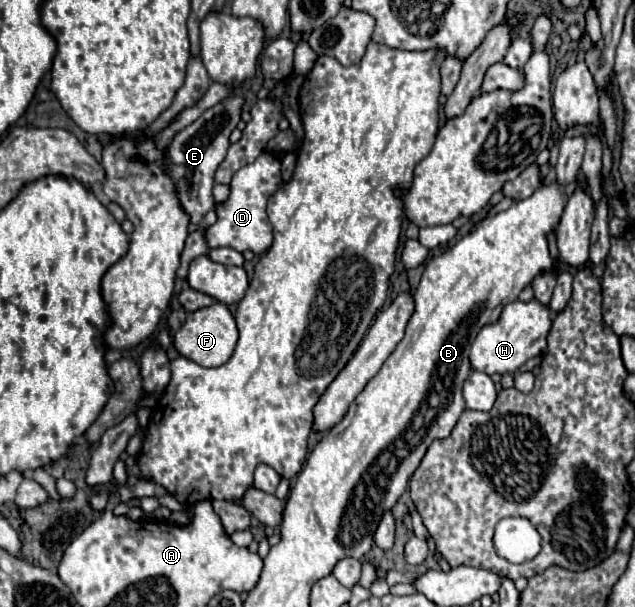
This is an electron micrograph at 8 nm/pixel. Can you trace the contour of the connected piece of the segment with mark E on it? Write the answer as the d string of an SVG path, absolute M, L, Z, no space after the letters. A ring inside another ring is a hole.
M229 96L215 104L213 108L205 110L193 124L183 128L173 142L169 144L169 158L171 158L171 176L179 184L177 194L181 200L181 206L187 210L189 218L193 224L199 224L203 216L213 210L215 202L211 196L213 190L213 176L219 164L223 162L227 148L229 148L229 136L241 122L241 112L243 112L245 98L243 96Z

